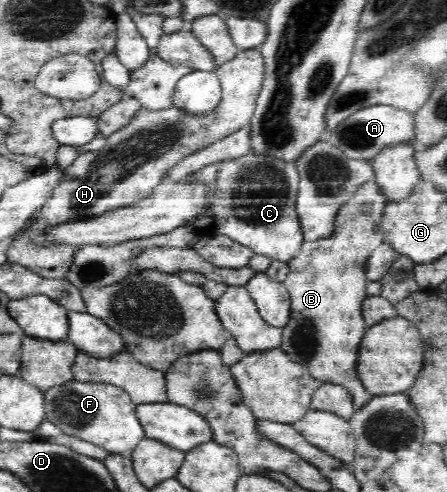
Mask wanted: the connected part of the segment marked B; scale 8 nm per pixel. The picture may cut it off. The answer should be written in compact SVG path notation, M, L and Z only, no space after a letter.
M376 182L360 186L354 196L338 211L330 236L305 242L300 253L287 262L289 272L283 281L290 293L291 314L289 322L282 327L282 342L279 348L290 357L290 360L306 365L311 376L318 381L346 389L353 398L356 411L364 408L374 398L374 393L366 389L358 379L357 362L358 348L368 327L362 316L362 304L368 295L367 284L370 281L365 275L365 268L367 258L378 246L385 243L380 223L387 201L379 192Z

